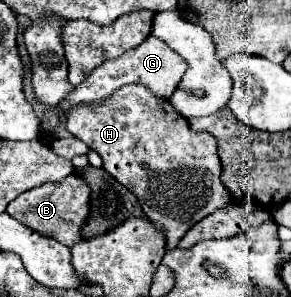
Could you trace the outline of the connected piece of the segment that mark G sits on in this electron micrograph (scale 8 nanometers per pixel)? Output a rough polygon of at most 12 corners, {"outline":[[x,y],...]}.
{"outline":[[158,37],[98,65],[40,117],[52,135],[72,107],[124,85],[168,99],[188,63]]}

